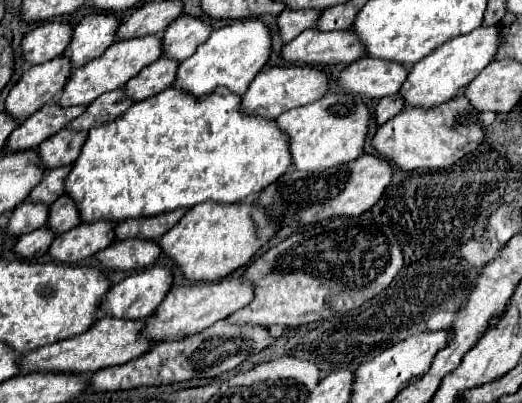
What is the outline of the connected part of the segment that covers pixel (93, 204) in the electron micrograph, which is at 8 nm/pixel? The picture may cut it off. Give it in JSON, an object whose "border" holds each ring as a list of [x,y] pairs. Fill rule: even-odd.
{"border":[[[165,88],[163,92],[135,102],[123,116],[119,116],[117,120],[91,128],[89,130],[89,138],[77,158],[77,162],[73,162],[73,168],[65,180],[65,192],[75,200],[83,222],[97,222],[97,220],[113,220],[113,222],[121,222],[127,218],[141,218],[141,216],[157,216],[157,214],[165,214],[177,208],[193,208],[195,204],[213,200],[213,202],[241,202],[245,198],[249,198],[253,194],[253,198],[267,188],[273,180],[277,180],[281,174],[285,174],[293,162],[291,162],[291,152],[289,152],[289,136],[277,126],[275,120],[269,118],[261,118],[257,114],[243,114],[241,110],[241,96],[233,96],[233,92],[225,92],[225,88],[217,88],[217,92],[213,92],[213,96],[201,96],[201,100],[193,100],[193,96],[185,96],[185,92],[181,92],[179,88]]]}

